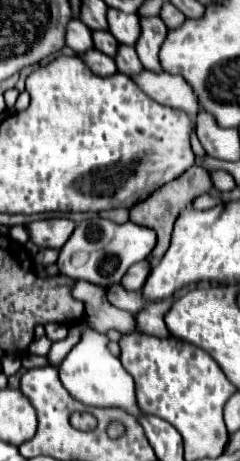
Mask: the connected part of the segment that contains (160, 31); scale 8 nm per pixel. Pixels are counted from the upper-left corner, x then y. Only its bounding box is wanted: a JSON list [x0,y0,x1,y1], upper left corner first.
[136,18,168,72]

